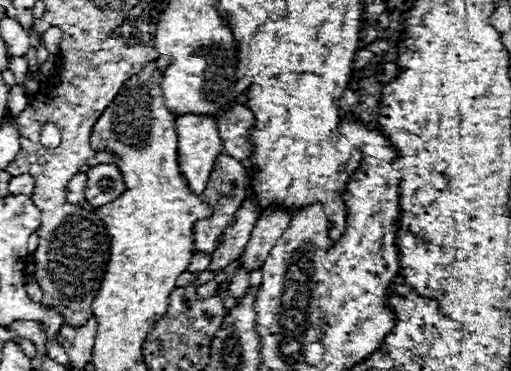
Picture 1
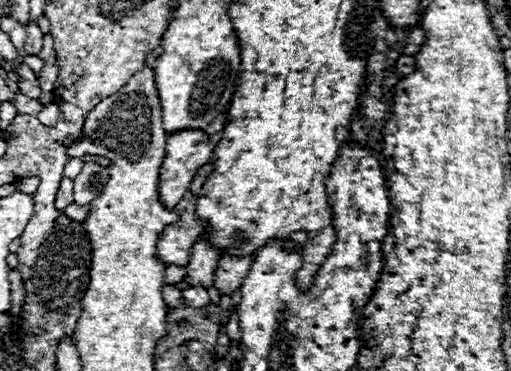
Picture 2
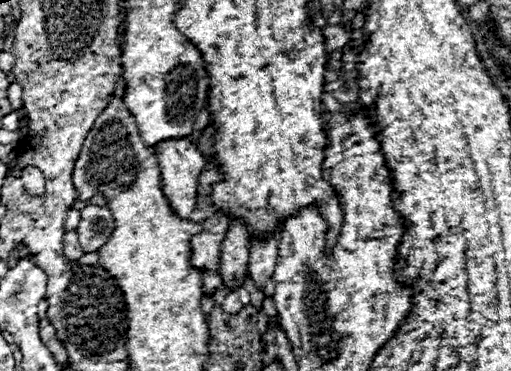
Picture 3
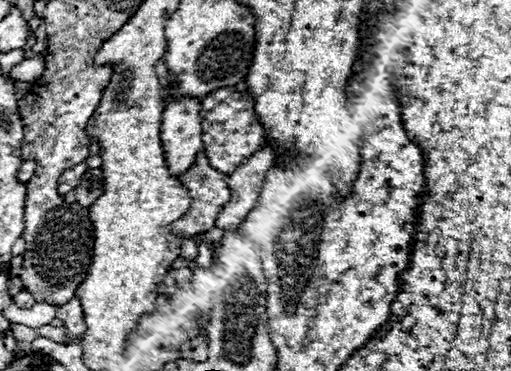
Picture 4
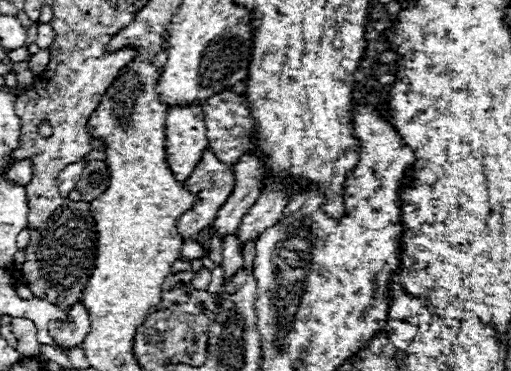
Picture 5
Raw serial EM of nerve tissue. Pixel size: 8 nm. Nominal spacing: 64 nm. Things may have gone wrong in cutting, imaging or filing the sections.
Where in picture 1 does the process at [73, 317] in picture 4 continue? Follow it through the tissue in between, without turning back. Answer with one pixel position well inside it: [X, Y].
[79, 345]

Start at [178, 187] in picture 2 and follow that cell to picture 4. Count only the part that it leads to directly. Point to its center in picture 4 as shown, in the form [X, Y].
[181, 124]

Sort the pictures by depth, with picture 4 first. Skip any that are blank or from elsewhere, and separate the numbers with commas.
4, 5, 1, 3, 2

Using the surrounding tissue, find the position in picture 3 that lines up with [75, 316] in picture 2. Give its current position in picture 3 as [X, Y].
[126, 361]

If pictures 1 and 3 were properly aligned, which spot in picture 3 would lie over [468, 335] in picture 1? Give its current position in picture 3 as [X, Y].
[492, 267]

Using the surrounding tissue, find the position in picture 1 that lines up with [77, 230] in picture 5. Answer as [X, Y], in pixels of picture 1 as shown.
[89, 233]

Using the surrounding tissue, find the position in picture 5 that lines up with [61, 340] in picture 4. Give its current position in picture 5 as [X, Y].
[64, 335]

